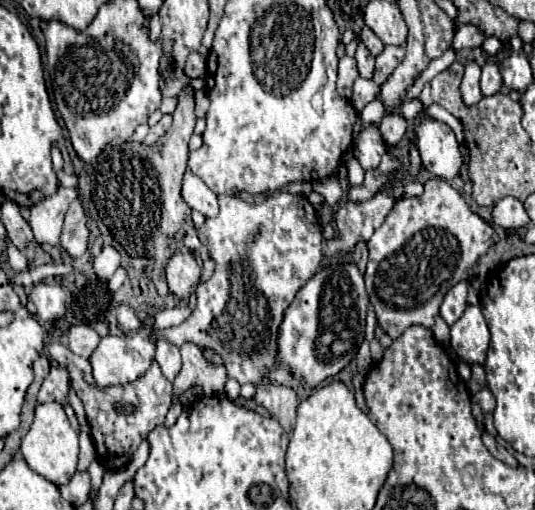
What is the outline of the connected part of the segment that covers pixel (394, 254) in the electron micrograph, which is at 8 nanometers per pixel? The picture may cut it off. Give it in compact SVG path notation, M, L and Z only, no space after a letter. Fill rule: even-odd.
M428 179L420 197L404 197L396 201L396 207L386 215L384 223L374 231L368 241L368 265L364 273L366 293L376 313L380 329L392 339L400 337L410 325L434 327L434 319L440 311L444 295L462 279L468 279L476 261L498 241L498 233L490 223L476 215L462 193L448 185L444 179Z

